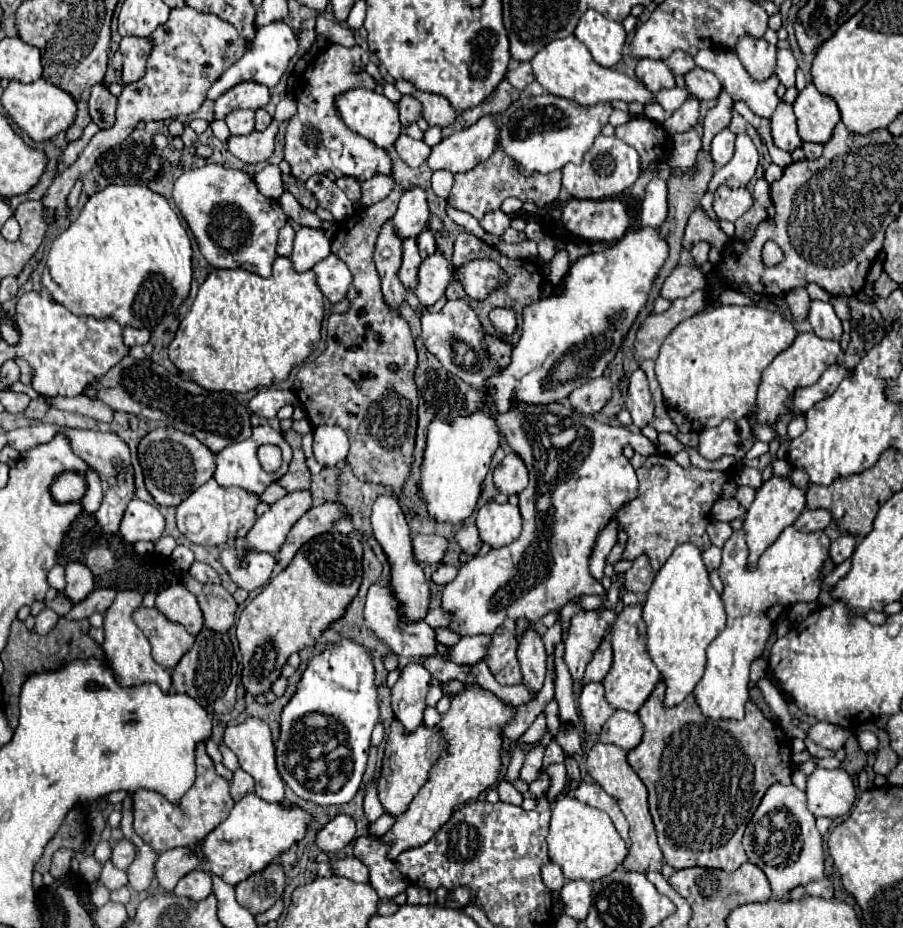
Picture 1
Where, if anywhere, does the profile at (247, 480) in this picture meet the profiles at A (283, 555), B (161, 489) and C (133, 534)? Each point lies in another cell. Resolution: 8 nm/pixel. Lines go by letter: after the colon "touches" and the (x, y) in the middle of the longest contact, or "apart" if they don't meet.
A: apart
B: touches (214, 466)
C: apart

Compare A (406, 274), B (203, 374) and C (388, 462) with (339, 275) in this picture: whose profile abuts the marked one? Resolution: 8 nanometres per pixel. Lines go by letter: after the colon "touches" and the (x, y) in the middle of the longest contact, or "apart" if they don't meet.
A: apart
B: touches (317, 284)
C: touches (348, 270)

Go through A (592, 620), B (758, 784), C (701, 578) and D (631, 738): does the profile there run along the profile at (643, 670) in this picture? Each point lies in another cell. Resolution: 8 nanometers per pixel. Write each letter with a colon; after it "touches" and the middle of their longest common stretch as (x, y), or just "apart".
A: touches (612, 627)
B: touches (648, 695)
C: touches (646, 643)
D: touches (626, 710)

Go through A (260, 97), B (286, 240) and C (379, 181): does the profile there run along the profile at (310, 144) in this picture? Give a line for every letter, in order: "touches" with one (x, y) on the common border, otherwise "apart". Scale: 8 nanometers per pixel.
A: apart
B: apart
C: touches (376, 174)

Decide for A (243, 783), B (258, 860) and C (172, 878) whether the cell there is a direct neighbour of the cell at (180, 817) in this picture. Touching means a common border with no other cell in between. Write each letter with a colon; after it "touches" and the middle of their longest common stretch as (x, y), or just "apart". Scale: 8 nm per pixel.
A: touches (229, 791)
B: touches (219, 822)
C: touches (175, 848)

